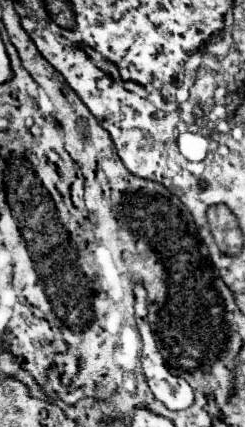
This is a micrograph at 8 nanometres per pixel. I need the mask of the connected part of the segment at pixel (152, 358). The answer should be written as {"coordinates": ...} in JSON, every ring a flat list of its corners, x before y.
{"coordinates":[[136,282,134,286,134,296,136,296,136,304,134,304,134,310,136,310,136,324,138,324,138,330,142,334,142,370,144,370,144,376,148,380,148,386,150,390,154,392,154,396,158,400,162,400,170,410,184,410,192,404,192,388,190,384,180,378,180,376,174,376,156,342,154,342,154,334,150,330,150,324,148,324,148,306,146,306,146,290,142,286,142,282]]}

